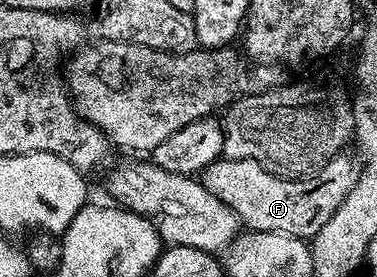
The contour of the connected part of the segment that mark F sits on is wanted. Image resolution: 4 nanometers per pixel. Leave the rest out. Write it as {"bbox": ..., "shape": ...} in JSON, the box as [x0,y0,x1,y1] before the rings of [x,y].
{"bbox":[199,152,358,240],"shape":[[[345,152],[337,154],[326,164],[323,171],[325,182],[319,182],[321,180],[316,177],[287,178],[266,170],[253,158],[229,159],[224,156],[200,171],[199,181],[207,188],[207,192],[211,192],[211,196],[230,206],[237,213],[238,219],[244,225],[245,222],[249,225],[246,227],[250,231],[283,232],[287,236],[309,240],[321,231],[321,222],[335,216],[339,204],[343,204],[357,183],[358,163],[353,163],[347,155]]]}

